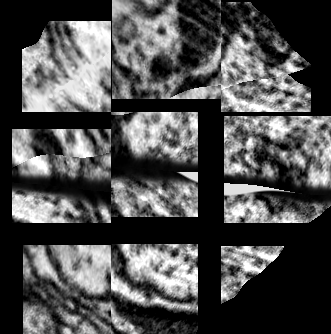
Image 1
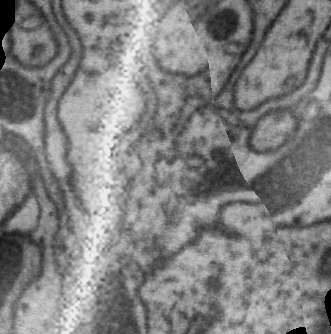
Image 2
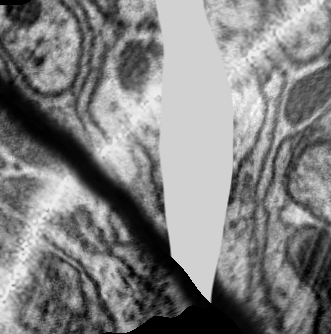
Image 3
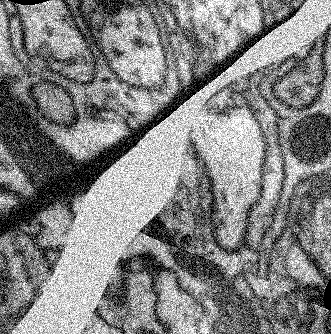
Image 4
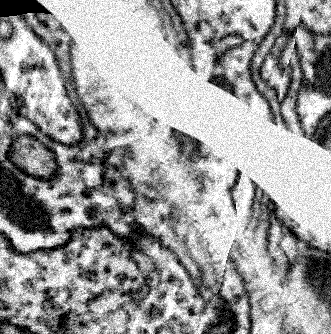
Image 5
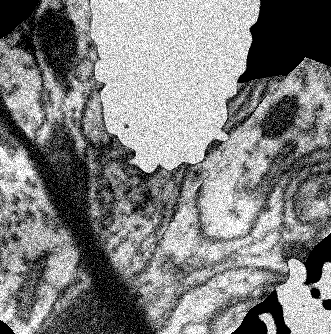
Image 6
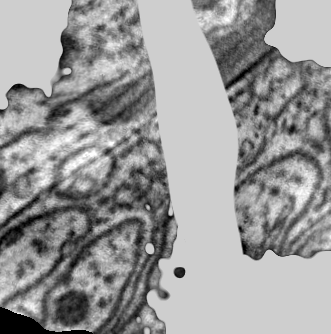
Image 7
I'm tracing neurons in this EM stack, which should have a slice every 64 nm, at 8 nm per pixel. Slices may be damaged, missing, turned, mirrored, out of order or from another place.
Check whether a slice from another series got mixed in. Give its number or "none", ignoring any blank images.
none

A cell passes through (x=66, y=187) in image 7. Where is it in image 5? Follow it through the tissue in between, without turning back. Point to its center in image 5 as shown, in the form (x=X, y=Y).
(x=30, y=155)

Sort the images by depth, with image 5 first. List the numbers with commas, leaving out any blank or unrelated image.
5, 1, 2, 4, 3, 6, 7

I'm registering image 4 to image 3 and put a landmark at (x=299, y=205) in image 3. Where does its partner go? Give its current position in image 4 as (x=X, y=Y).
(x=311, y=257)

